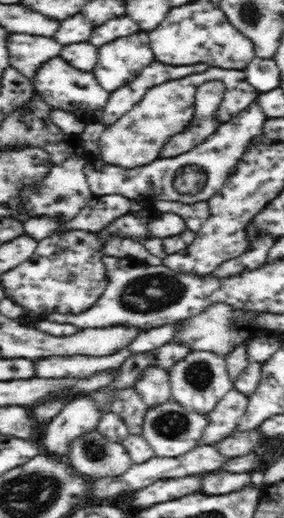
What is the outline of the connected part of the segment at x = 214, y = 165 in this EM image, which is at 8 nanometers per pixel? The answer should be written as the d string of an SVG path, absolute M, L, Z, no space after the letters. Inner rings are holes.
M255 100L239 115L226 123L221 123L217 130L210 134L193 150L179 154L175 158L159 158L147 166L125 170L113 166L99 157L84 157L84 172L91 192L97 196L121 194L131 200L175 200L183 204L193 204L209 200L226 184L227 178L234 172L236 164L249 145L249 140L260 136L267 118L263 109Z

